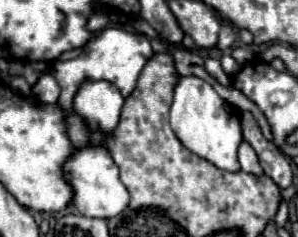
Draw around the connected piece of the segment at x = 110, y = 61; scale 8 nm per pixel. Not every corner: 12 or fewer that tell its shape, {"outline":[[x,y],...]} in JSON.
{"outline":[[109,27],[71,61],[55,61],[57,103],[71,109],[83,81],[127,97],[155,53],[145,35]]}

